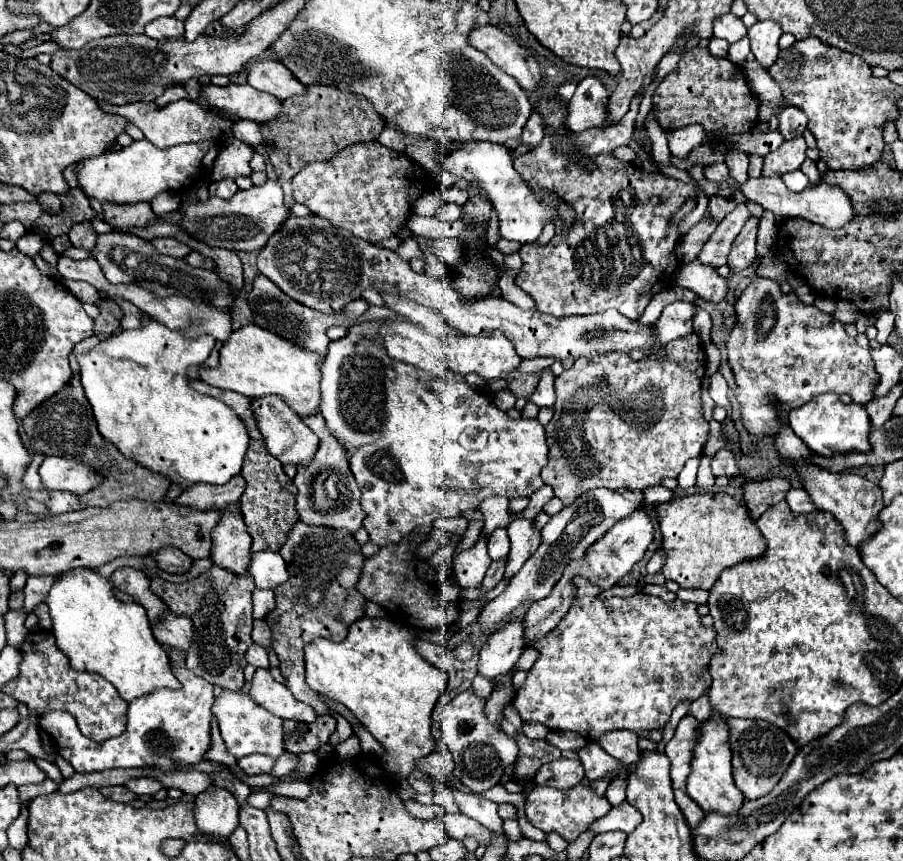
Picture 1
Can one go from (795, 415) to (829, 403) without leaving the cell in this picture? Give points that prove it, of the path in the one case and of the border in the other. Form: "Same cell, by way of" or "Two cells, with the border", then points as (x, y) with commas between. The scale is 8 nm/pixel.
Same cell, by way of (811, 419)

